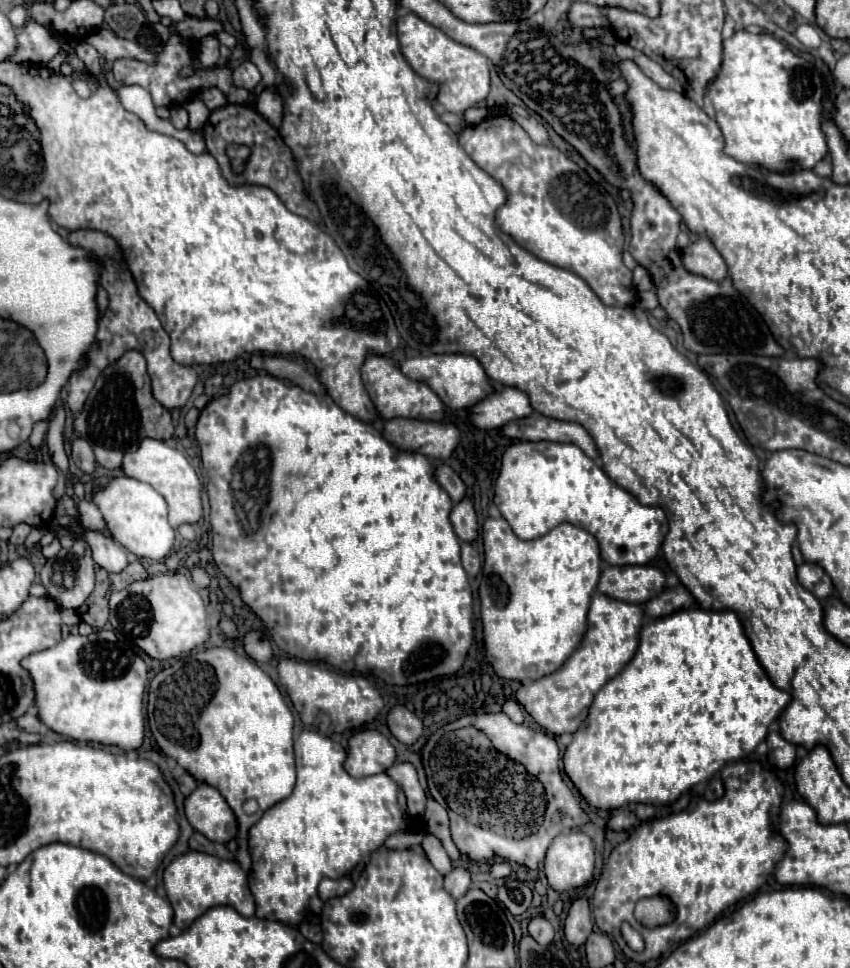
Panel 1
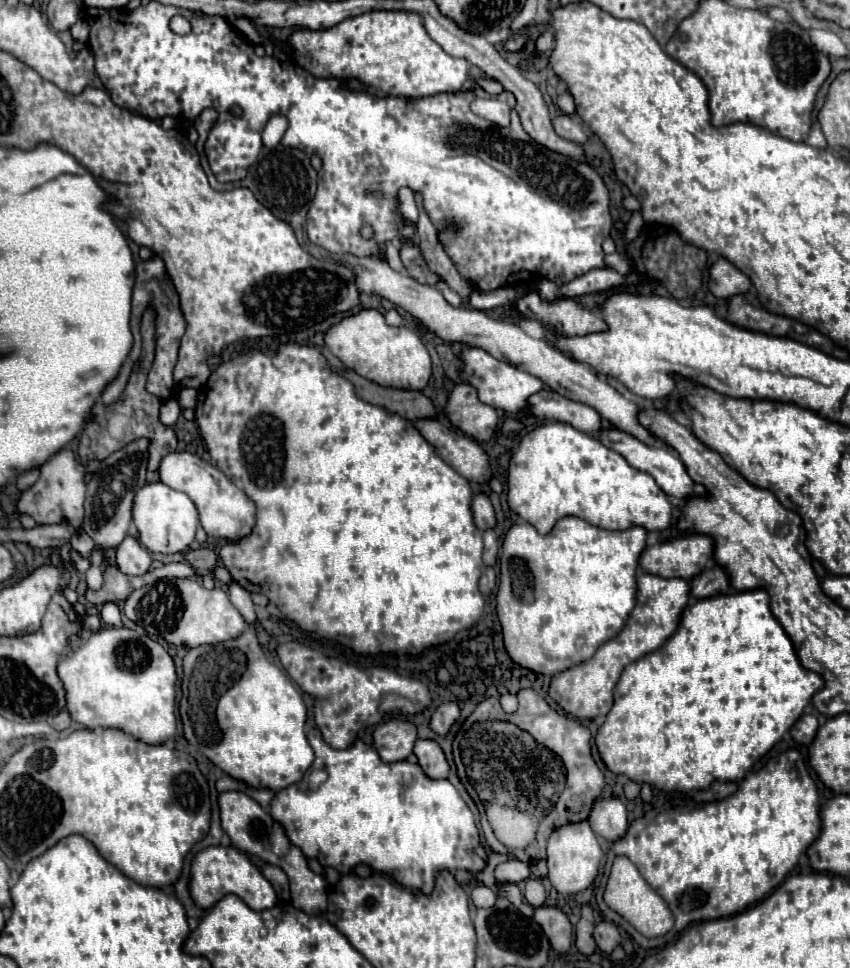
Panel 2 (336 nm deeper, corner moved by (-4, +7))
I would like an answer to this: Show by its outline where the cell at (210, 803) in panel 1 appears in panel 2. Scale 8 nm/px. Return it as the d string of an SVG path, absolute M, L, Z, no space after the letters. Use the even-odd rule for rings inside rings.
M230 790L230 792L222 792L218 796L218 808L220 808L222 830L230 836L230 840L236 848L240 848L242 852L254 854L254 856L262 858L264 862L270 862L270 864L282 868L288 874L292 904L296 908L300 908L302 912L308 912L308 914L324 914L326 912L328 886L326 886L324 878L320 874L314 874L308 868L308 862L306 862L304 854L296 846L290 844L282 826L276 824L268 816L268 812L262 810L262 806L256 800L252 800L250 796L242 794L242 792L232 792Z

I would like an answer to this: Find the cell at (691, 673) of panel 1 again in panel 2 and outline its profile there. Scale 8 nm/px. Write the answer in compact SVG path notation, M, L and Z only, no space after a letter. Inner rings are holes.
M750 590L750 592L736 592L728 596L714 596L712 600L696 600L682 612L682 618L678 622L676 632L654 652L634 660L624 668L624 674L620 676L616 688L614 688L614 704L606 716L606 722L598 728L598 734L594 738L598 754L606 768L614 774L624 774L634 782L646 782L654 788L664 791L702 790L708 788L714 780L730 780L740 782L744 776L744 770L752 766L754 760L766 755L771 748L784 736L784 732L800 718L804 706L810 702L812 694L824 686L824 680L798 662L792 642L778 624L778 620L770 612L770 598L764 590Z

